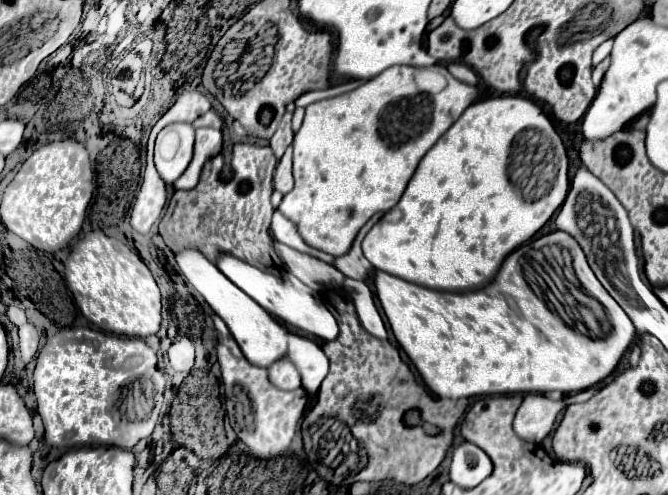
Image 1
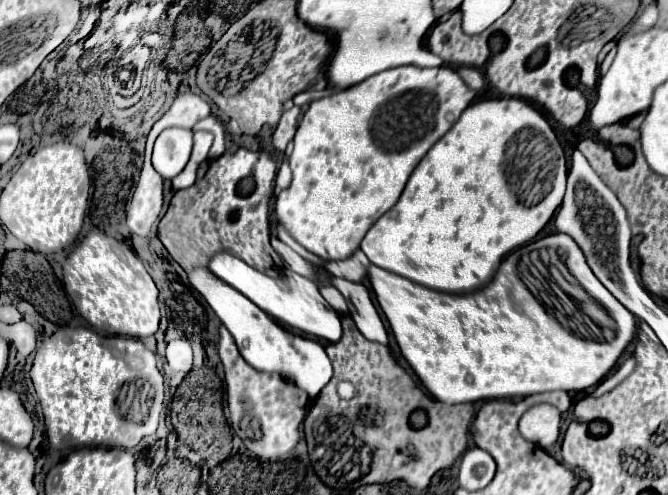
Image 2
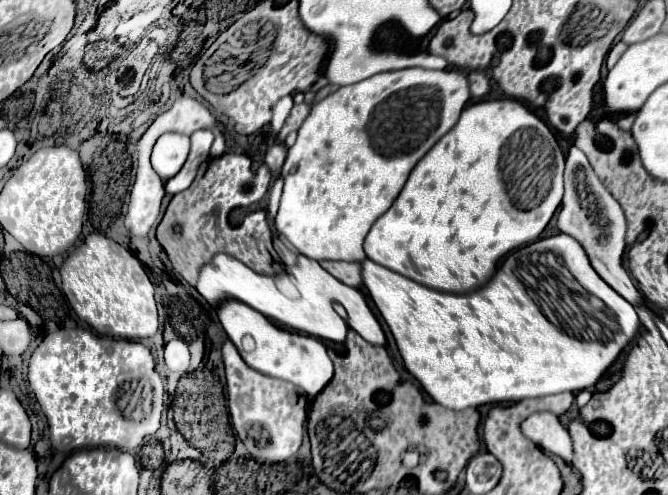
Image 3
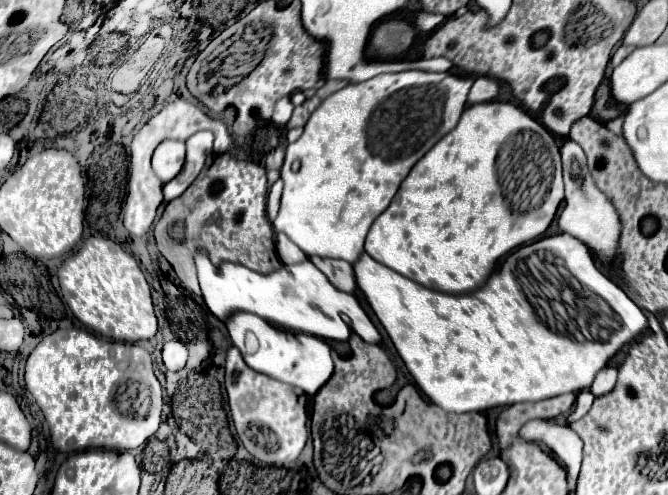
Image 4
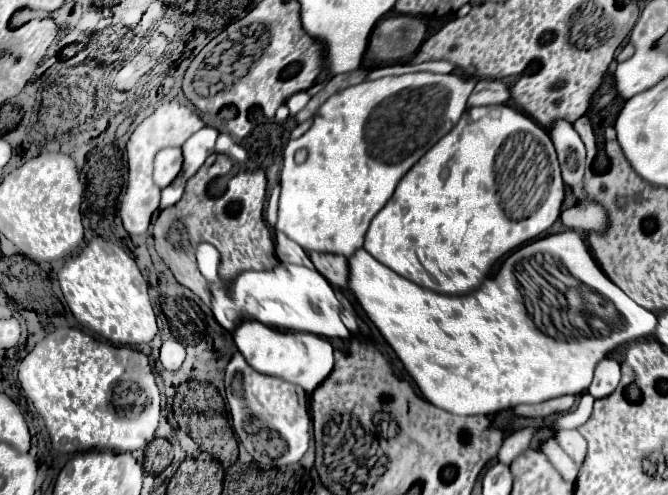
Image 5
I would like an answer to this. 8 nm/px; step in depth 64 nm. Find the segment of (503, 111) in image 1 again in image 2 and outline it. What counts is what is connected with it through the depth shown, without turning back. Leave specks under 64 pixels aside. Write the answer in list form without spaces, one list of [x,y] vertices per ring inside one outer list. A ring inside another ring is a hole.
[[[494,98],[470,104],[458,122],[420,160],[396,206],[380,216],[364,236],[360,248],[368,260],[378,268],[440,292],[470,292],[486,286],[498,270],[502,258],[514,248],[534,240],[534,236],[546,226],[554,210],[562,204],[566,190],[566,156],[558,154],[558,178],[554,178],[554,194],[550,194],[546,202],[538,202],[538,206],[518,206],[518,202],[510,198],[510,185],[505,182],[502,146],[506,146],[506,138],[510,138],[514,130],[522,130],[522,126],[542,126],[542,130],[552,130],[548,120],[522,98]]]

